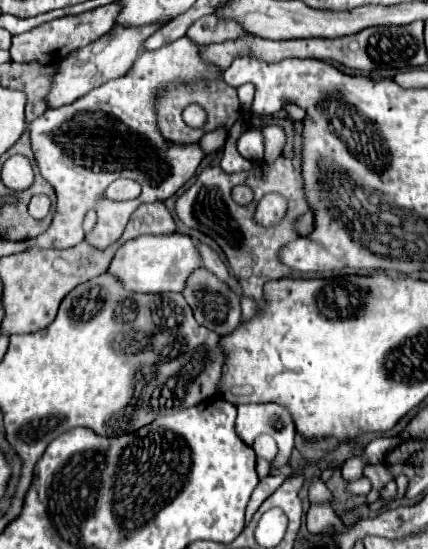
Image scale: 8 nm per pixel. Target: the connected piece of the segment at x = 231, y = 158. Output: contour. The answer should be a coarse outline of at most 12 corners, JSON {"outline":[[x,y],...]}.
{"outline":[[242,120],[228,134],[222,168],[226,172],[250,170],[250,162],[236,150],[244,130]]}

